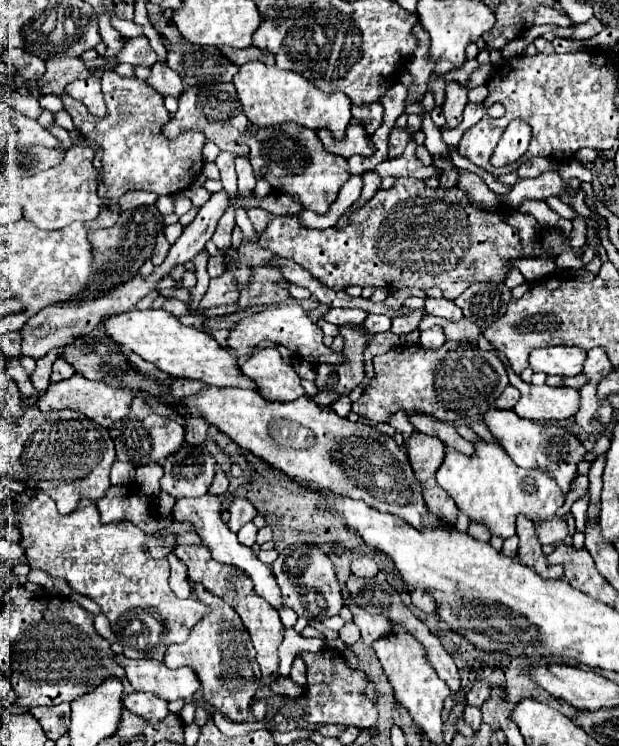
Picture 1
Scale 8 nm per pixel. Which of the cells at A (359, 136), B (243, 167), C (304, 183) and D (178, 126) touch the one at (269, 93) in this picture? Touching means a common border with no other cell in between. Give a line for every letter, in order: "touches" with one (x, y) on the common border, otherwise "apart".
A: touches (345, 133)
B: apart
C: touches (282, 123)
D: touches (240, 102)

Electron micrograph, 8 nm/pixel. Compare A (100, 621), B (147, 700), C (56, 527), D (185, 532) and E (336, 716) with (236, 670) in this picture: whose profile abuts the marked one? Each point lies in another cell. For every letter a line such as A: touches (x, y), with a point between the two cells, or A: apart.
A: apart
B: apart
C: touches (192, 627)
D: touches (235, 613)
E: apart

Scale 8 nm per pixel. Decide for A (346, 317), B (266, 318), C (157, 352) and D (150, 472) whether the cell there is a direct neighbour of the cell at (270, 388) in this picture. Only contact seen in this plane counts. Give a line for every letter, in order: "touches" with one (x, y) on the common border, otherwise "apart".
A: apart
B: touches (262, 346)
C: touches (246, 375)
D: apart

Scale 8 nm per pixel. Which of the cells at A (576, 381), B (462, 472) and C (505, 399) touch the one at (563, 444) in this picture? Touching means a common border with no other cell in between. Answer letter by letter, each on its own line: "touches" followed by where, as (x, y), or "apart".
A: apart
B: touches (533, 468)
C: touches (501, 408)

